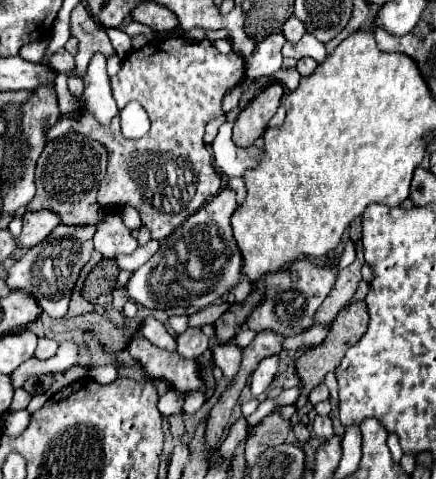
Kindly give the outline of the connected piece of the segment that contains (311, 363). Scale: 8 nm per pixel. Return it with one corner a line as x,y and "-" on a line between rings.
355,302
355,304
347,306
347,308
343,308
343,310
337,314
335,322
333,322
333,328
331,328
329,338
327,338
321,346
307,350
303,356
299,356
299,358
295,360
295,372
297,372
299,380
301,380
301,394
299,394
297,402
295,402
299,408
307,404
309,392
311,392
317,384
323,382
325,374
327,374
327,372
333,372
333,370
339,366
339,362
341,362
341,358
345,356
345,352
347,352
357,340
361,340
361,336
363,336
365,330
367,330
367,320
369,320
369,318
367,318
365,302

